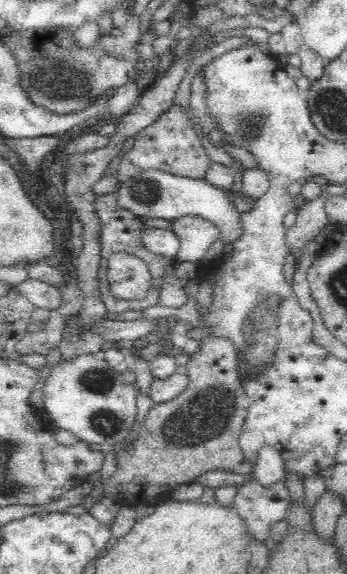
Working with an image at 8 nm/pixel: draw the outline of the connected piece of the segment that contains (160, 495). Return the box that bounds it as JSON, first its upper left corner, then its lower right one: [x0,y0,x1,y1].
[102,336,254,509]

